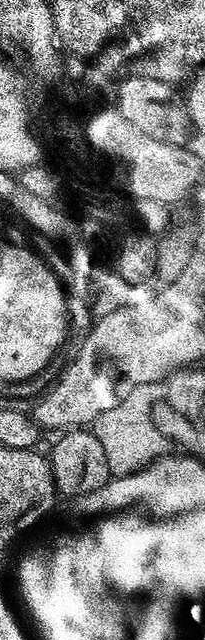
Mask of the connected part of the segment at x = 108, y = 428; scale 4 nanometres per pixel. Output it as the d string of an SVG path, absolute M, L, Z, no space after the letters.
M139 384L134 386L134 390L130 390L130 394L126 394L126 398L122 398L122 402L118 402L118 406L98 414L98 418L90 426L90 431L96 435L102 446L102 454L106 454L108 470L113 477L137 472L169 451L168 439L154 426L151 417L154 404L164 399L165 389L160 384Z

